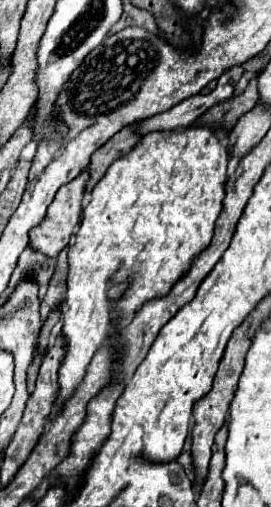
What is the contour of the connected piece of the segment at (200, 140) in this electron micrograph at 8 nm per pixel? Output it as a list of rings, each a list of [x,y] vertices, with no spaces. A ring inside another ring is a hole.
[[[192,125],[182,131],[154,131],[144,135],[142,141],[138,141],[130,153],[116,159],[108,167],[106,175],[94,185],[90,193],[90,203],[82,213],[82,223],[76,233],[74,251],[68,257],[68,291],[62,319],[62,333],[68,341],[68,353],[60,367],[60,395],[56,399],[56,407],[62,405],[82,383],[92,355],[112,331],[108,301],[110,285],[122,281],[132,283],[118,307],[122,309],[124,317],[134,315],[150,299],[164,297],[174,285],[174,281],[178,281],[178,277],[182,277],[182,273],[188,271],[192,259],[198,253],[202,253],[206,245],[210,245],[214,223],[222,209],[226,165],[226,147],[220,145],[214,131],[204,125]]]

